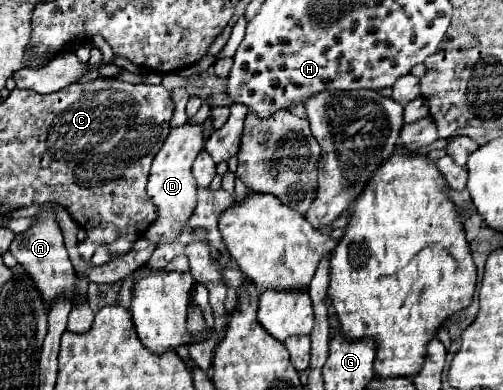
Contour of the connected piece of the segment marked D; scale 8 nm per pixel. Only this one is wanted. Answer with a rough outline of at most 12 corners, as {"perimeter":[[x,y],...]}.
{"perimeter":[[202,124],[170,128],[146,188],[158,208],[146,230],[174,240],[196,206],[192,162]]}

